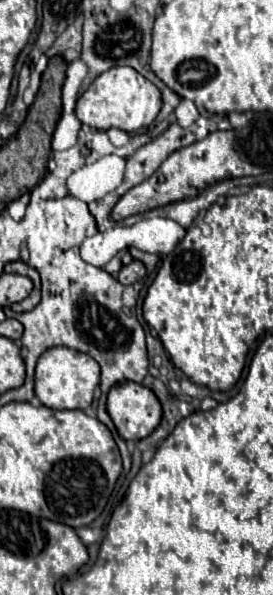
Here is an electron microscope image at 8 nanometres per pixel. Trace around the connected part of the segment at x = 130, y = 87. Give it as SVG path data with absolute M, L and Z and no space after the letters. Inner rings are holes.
M111 67L101 73L77 99L75 115L81 123L95 129L123 129L127 133L147 127L155 121L161 111L161 91L147 81L133 67Z

